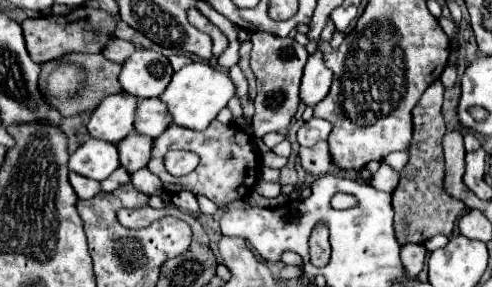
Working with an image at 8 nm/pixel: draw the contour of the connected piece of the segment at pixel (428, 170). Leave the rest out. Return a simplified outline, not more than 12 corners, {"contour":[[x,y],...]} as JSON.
{"contour":[[444,85],[412,109],[410,161],[392,193],[400,245],[450,235],[468,211],[446,195]]}

